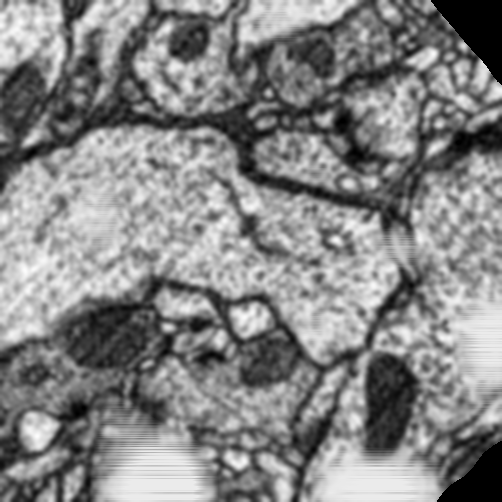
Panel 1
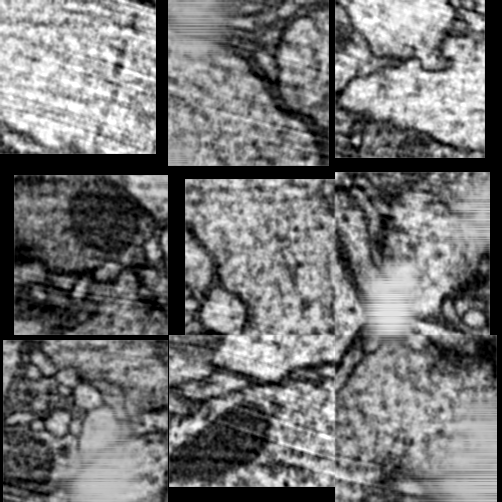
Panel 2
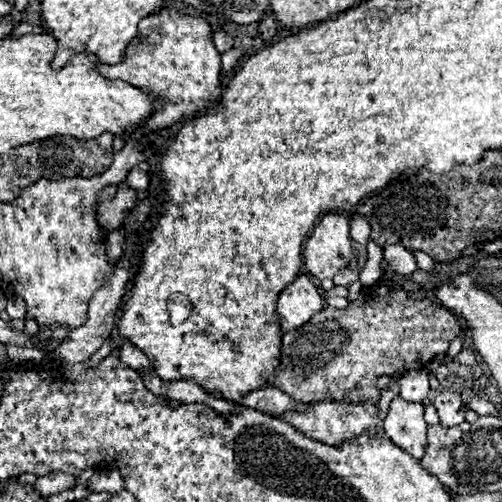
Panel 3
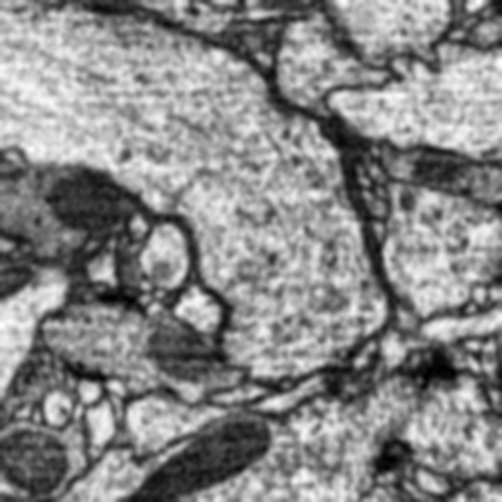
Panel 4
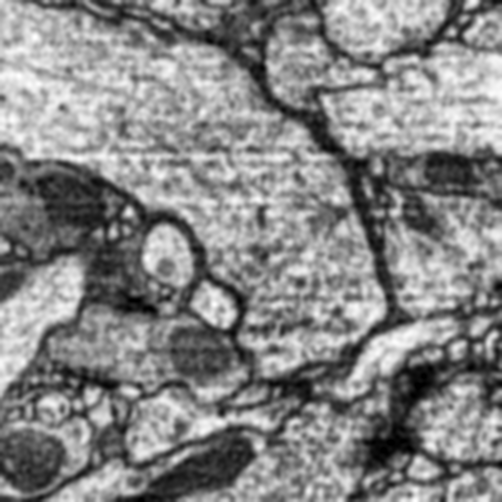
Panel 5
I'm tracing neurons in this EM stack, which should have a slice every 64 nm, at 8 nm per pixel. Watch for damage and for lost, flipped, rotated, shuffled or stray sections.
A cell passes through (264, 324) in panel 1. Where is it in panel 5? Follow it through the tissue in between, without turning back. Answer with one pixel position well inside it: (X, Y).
(217, 307)

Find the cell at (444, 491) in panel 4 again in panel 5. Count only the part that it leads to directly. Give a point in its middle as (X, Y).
(422, 469)

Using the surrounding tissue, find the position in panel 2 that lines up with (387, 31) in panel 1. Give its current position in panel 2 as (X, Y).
(482, 190)

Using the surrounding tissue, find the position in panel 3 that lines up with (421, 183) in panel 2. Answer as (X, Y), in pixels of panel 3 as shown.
(49, 172)

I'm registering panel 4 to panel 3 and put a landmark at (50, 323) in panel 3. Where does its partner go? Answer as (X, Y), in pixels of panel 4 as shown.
(446, 308)

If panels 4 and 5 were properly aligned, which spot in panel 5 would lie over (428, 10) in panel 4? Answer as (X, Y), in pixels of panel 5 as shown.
(431, 7)

